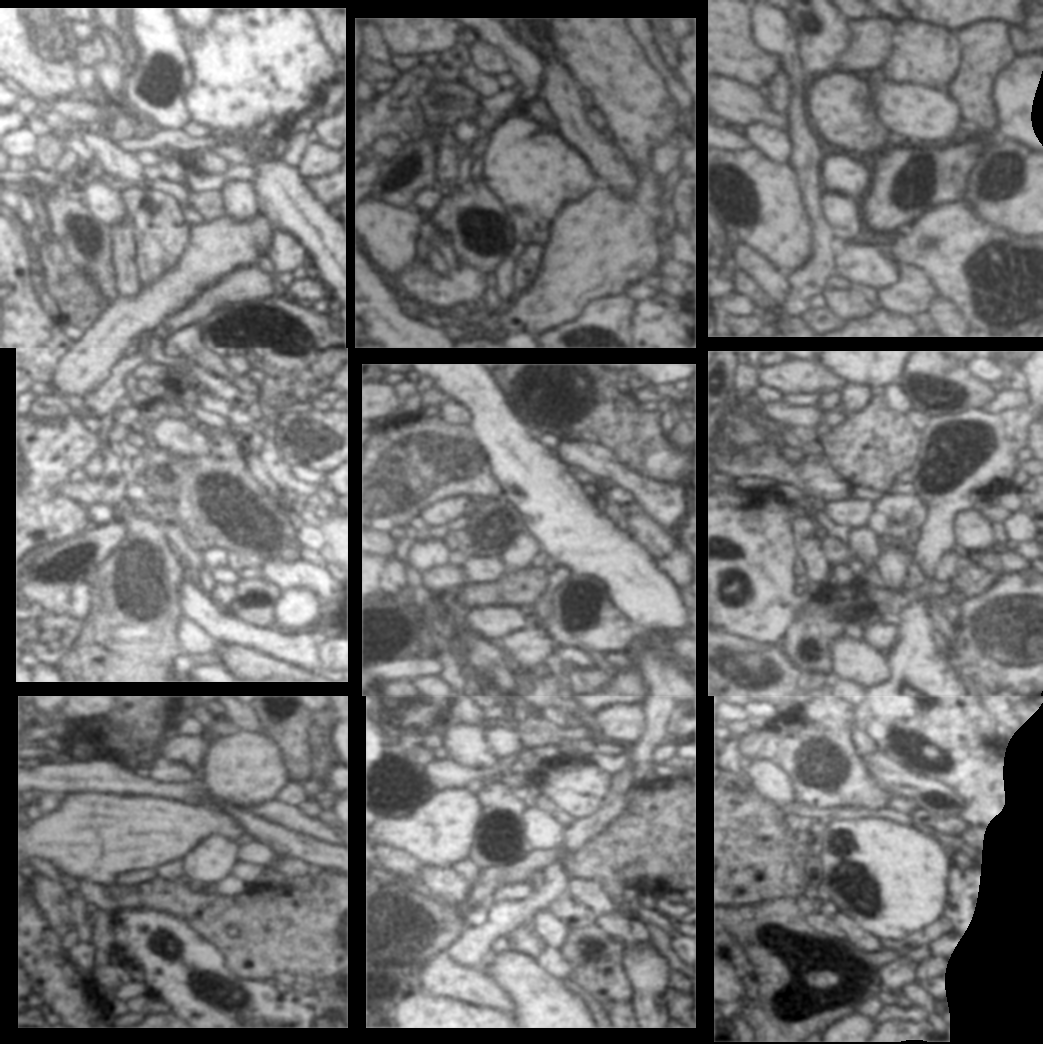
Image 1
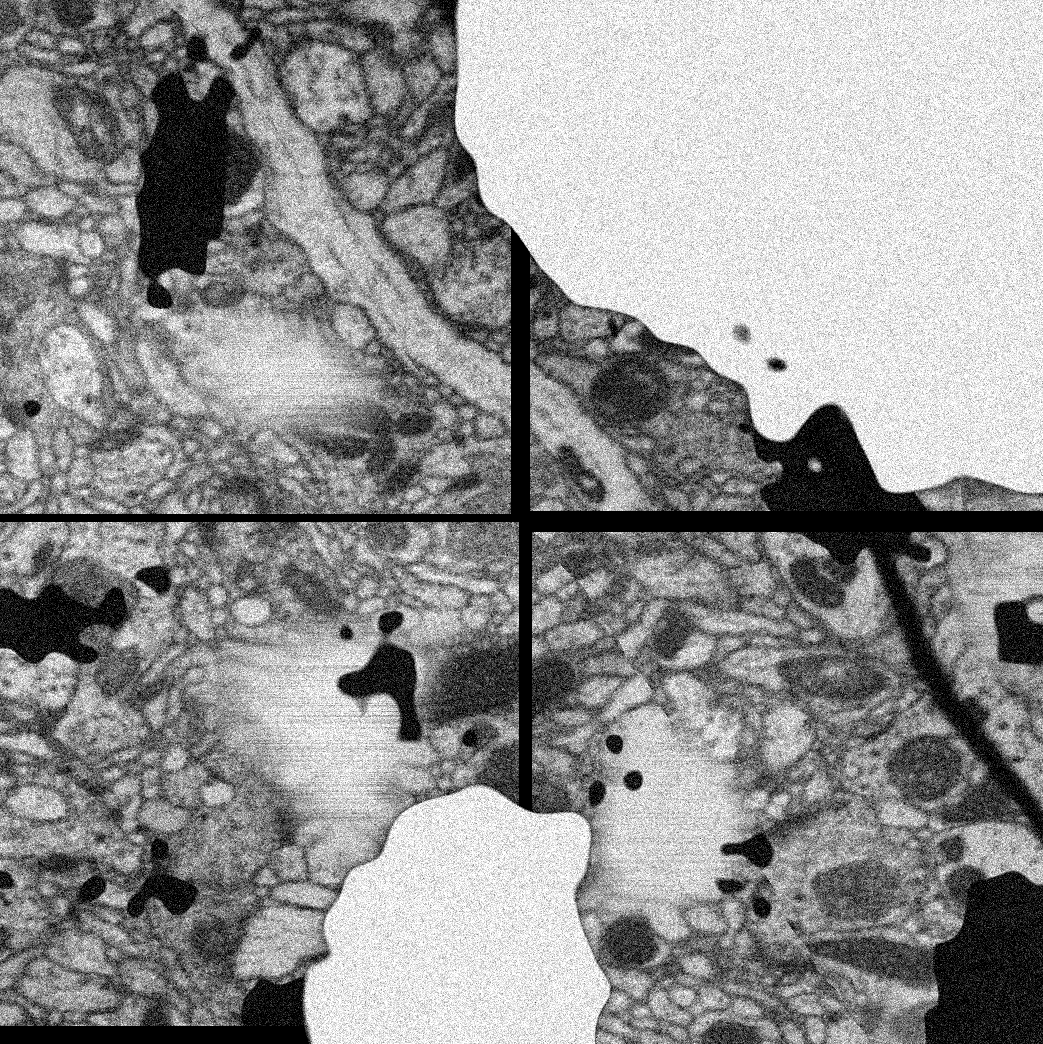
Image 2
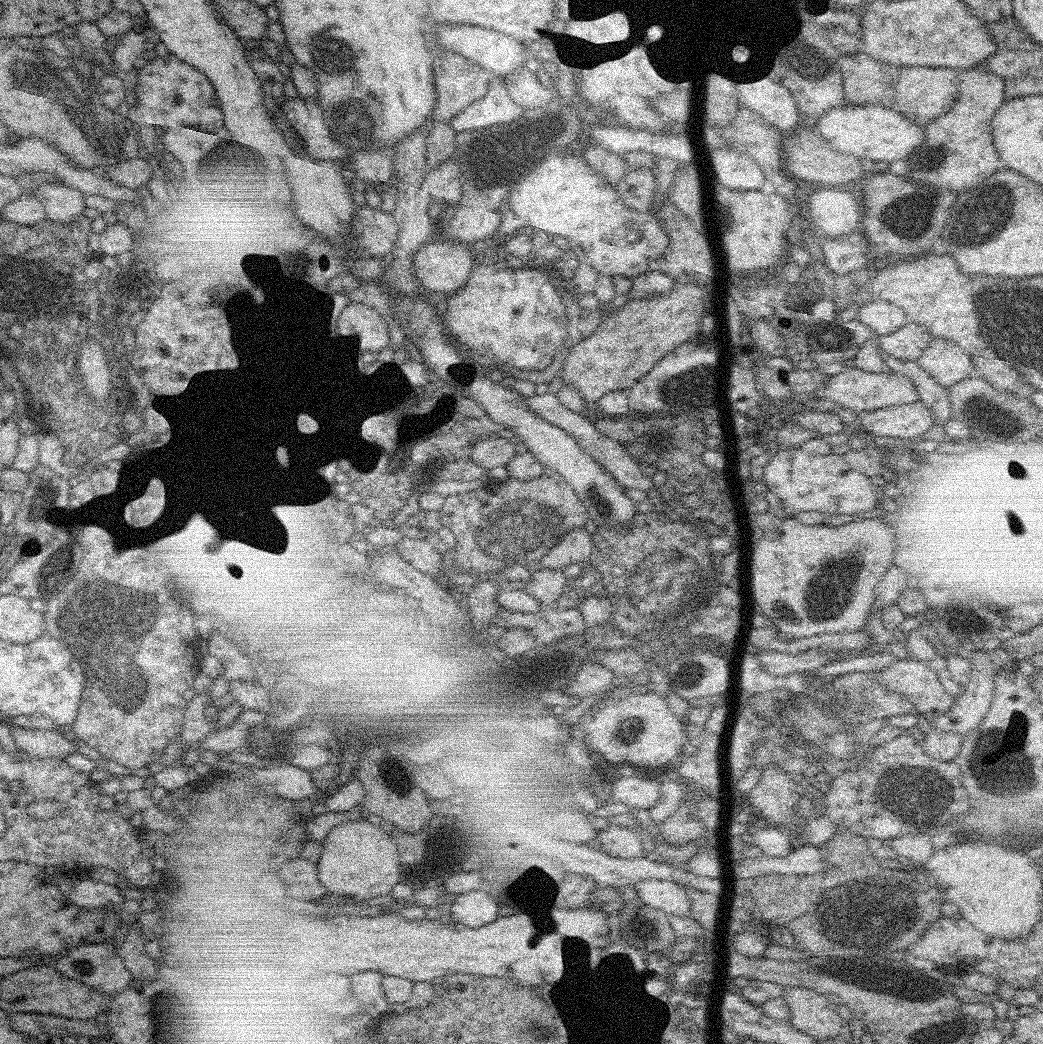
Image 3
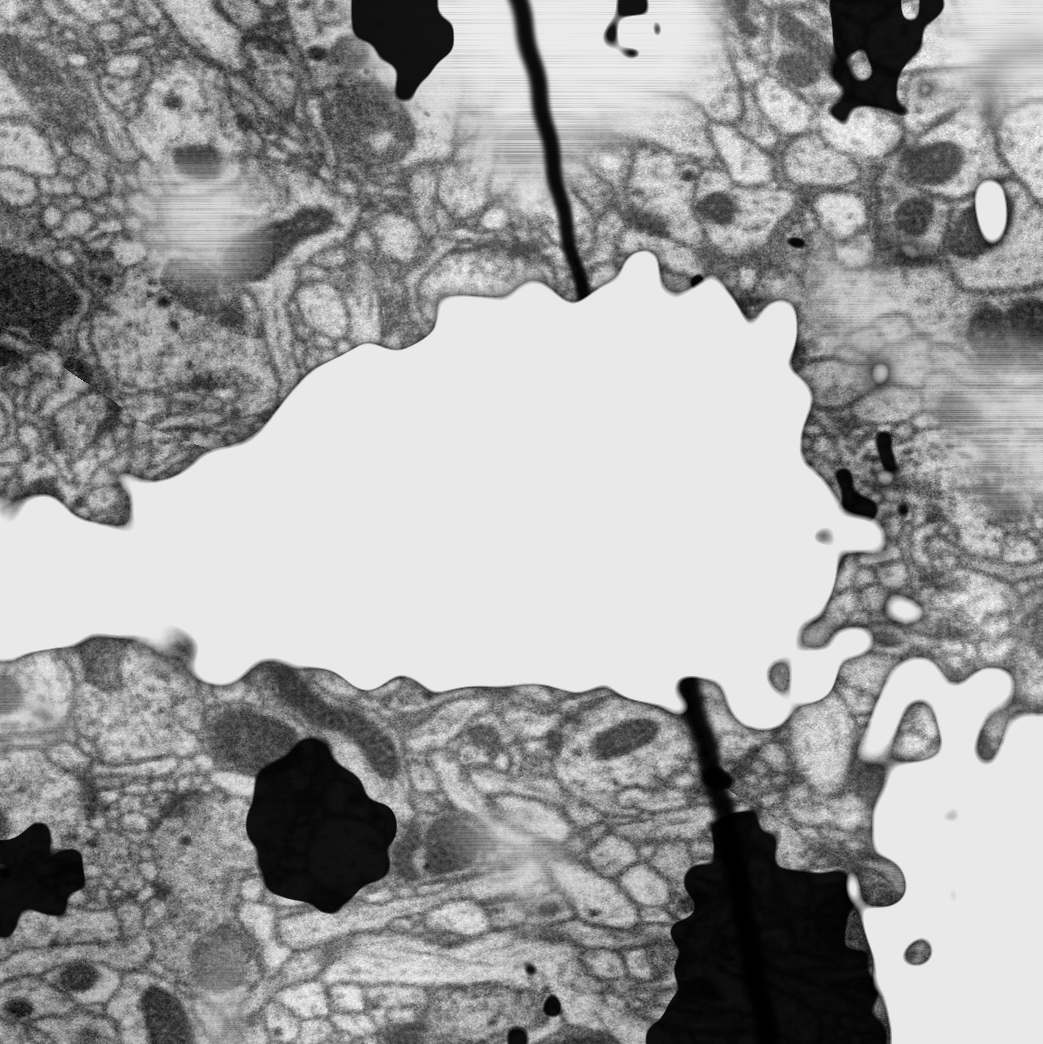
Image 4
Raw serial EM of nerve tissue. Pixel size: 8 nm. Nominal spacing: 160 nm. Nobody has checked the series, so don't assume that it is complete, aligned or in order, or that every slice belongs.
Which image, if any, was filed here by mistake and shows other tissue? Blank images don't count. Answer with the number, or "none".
none

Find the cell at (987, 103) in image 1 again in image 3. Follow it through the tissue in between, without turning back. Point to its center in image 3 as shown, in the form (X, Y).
(957, 154)

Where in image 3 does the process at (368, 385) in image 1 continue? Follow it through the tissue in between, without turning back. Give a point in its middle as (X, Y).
(491, 452)

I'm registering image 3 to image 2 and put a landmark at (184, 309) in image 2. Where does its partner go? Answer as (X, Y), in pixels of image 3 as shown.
(203, 309)

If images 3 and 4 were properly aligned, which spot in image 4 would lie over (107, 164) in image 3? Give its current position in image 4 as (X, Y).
(73, 150)

